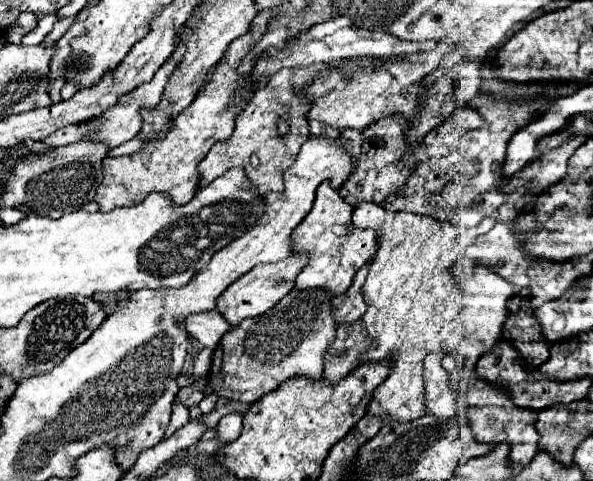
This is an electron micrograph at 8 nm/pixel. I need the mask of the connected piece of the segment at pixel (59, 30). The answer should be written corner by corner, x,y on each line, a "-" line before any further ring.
65,17
65,19
61,19
61,21
57,21
55,23
55,27
53,27
53,31
45,37
45,41
43,41
43,45
47,45
47,47
51,47
51,45
55,45
63,35
65,35
65,31
73,25
73,21
75,21
75,17

